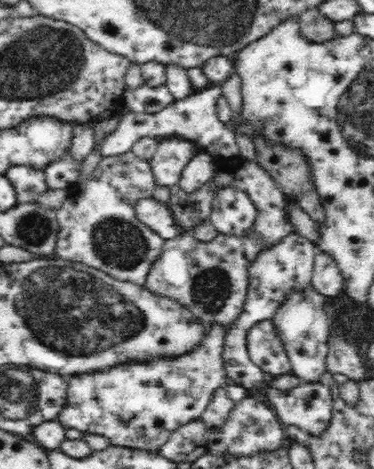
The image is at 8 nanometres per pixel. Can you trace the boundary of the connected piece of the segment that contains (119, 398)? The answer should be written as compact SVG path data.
M215 324L210 329L210 335L204 343L189 355L179 359L151 361L143 365L125 365L119 369L109 369L95 375L71 377L67 381L67 405L61 411L58 421L65 429L75 428L86 434L101 434L111 438L111 444L118 446L133 446L145 448L147 451L159 451L163 442L168 440L171 432L180 425L199 419L203 410L210 404L217 389L227 387L231 378L225 371L223 362L223 345L225 345L225 329Z

